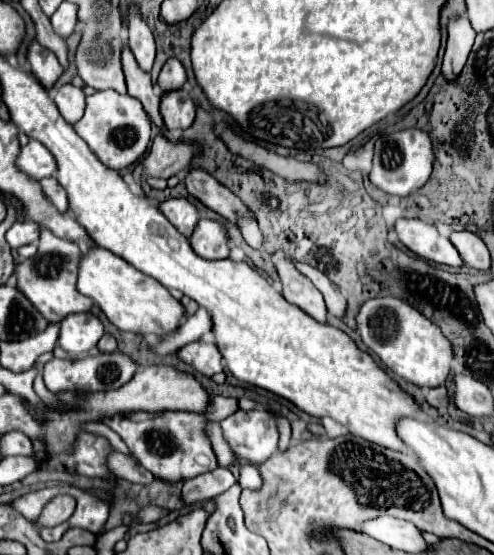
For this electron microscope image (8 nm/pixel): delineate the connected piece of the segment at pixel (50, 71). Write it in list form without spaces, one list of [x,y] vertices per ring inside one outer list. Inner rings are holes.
[[[33,41],[29,47],[29,63],[31,63],[31,73],[47,91],[57,83],[57,79],[63,73],[55,53],[41,47],[37,41]]]

